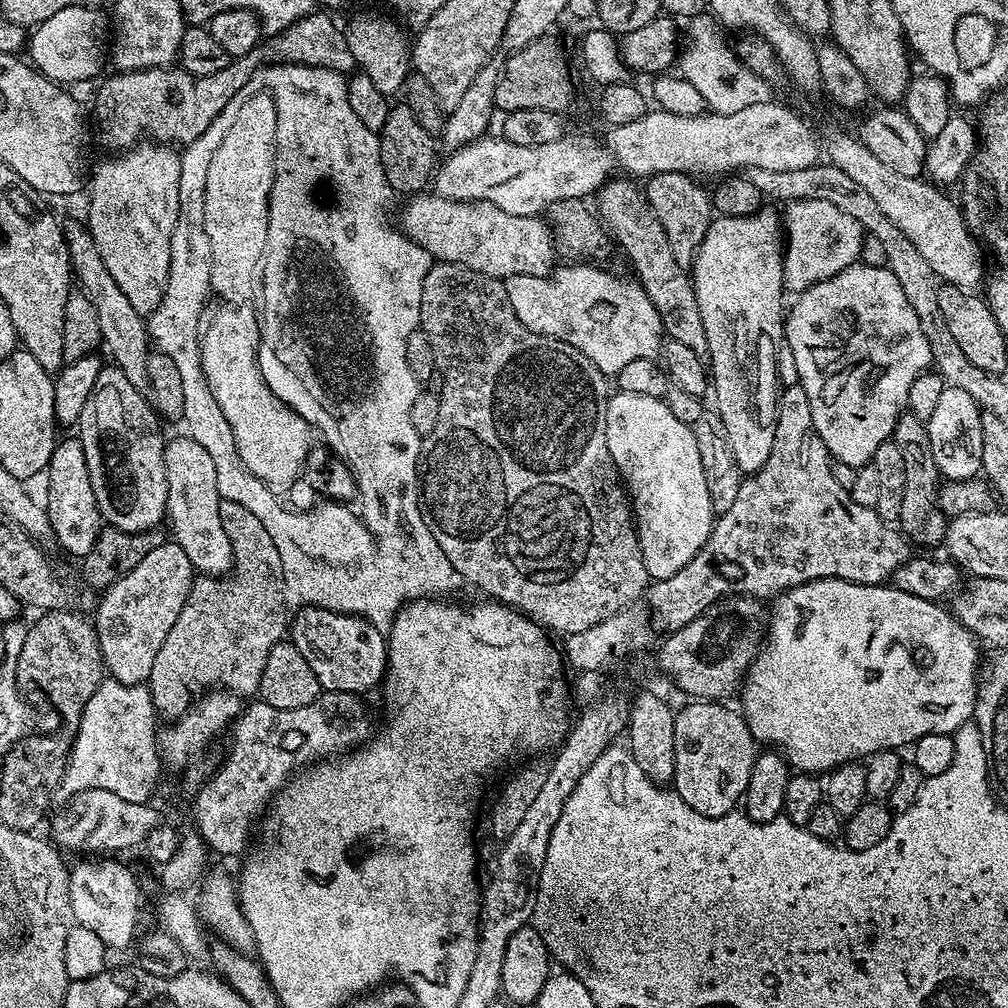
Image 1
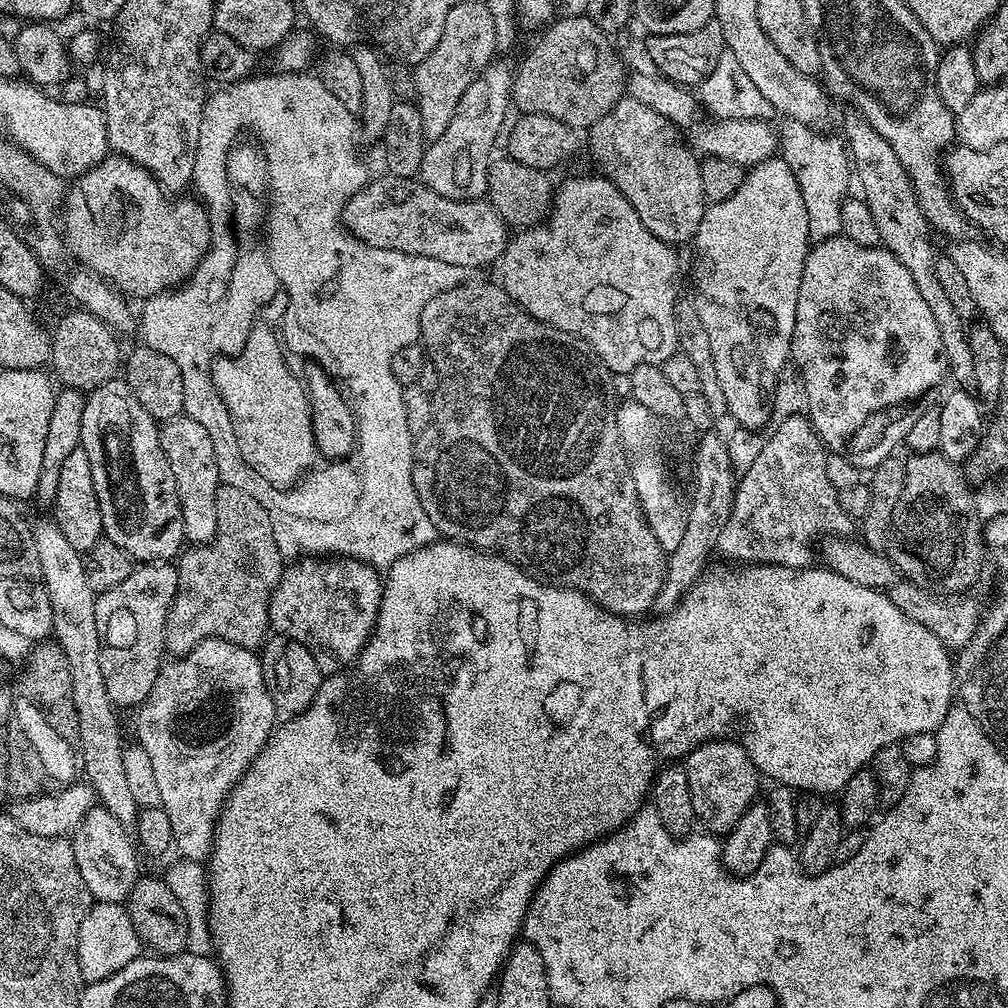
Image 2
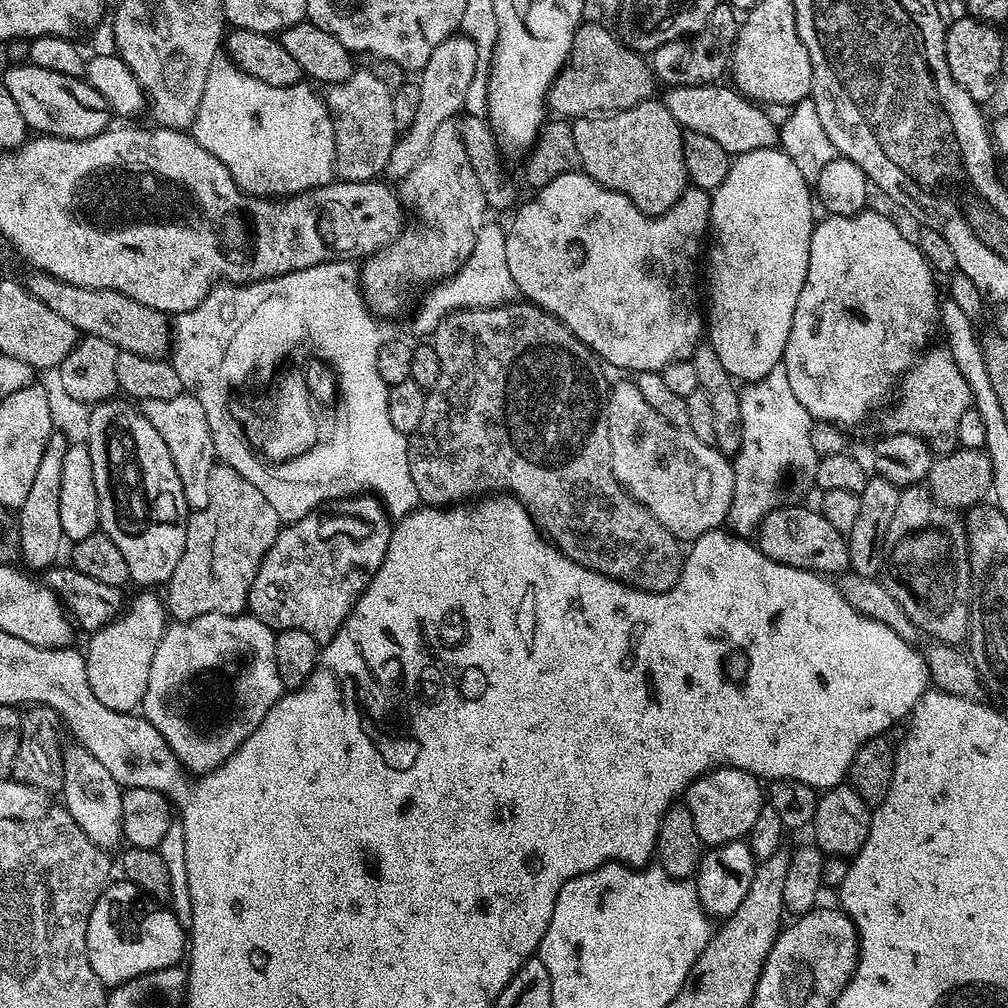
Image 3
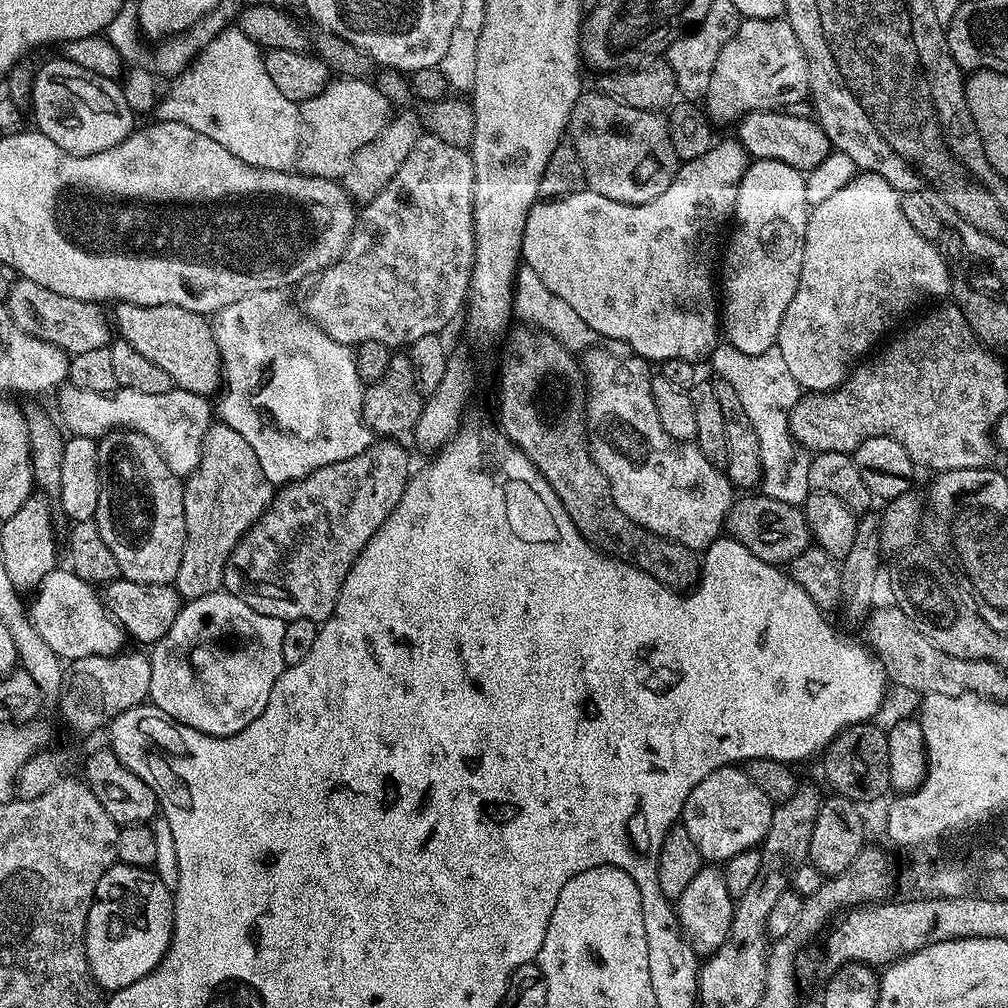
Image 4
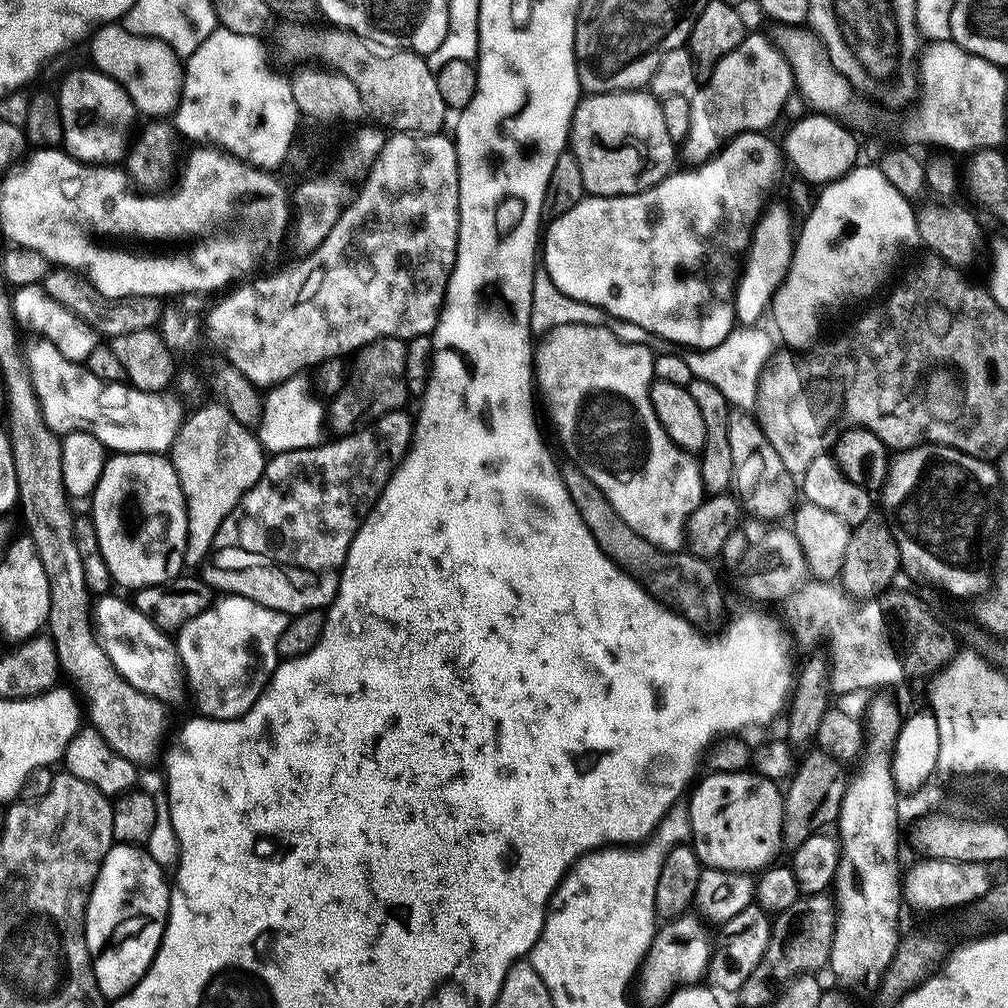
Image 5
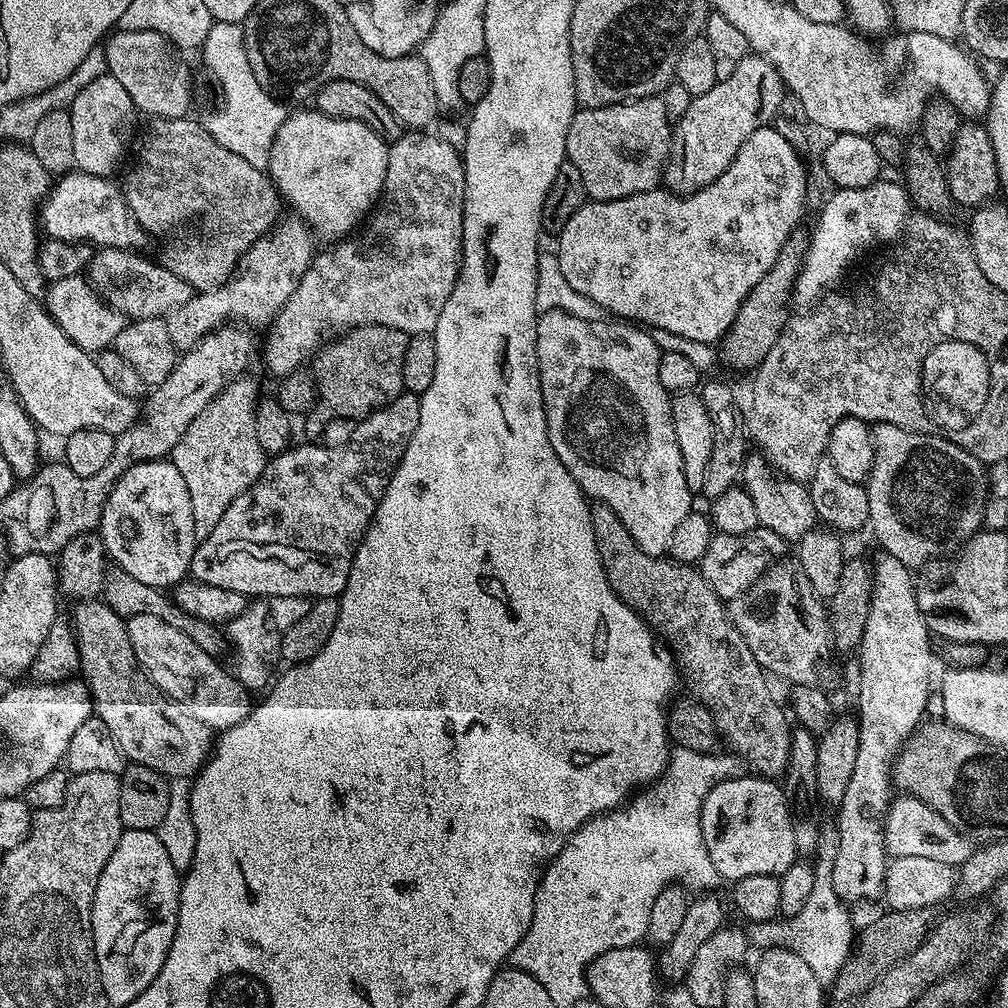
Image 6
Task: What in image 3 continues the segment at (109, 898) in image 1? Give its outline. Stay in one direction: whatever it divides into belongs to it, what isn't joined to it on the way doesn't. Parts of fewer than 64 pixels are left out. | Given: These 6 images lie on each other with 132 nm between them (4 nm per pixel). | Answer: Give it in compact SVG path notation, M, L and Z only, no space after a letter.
M71 744L61 753L61 787L63 807L71 814L82 830L96 845L112 850L123 839L121 830L122 786L110 775L110 770L98 758L79 744Z

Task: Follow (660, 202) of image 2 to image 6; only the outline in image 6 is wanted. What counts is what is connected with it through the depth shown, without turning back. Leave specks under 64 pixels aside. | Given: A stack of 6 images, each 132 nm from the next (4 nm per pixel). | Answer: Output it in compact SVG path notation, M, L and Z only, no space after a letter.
M659 95L601 108L580 108L566 134L566 160L578 166L585 193L593 201L621 200L650 192L661 183L664 175L672 130L666 106L662 106Z

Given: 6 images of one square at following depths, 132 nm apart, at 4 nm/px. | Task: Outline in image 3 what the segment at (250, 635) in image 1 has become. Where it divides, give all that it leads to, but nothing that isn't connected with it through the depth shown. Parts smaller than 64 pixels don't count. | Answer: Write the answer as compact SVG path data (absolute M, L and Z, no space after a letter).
M213 464L208 501L189 515L186 550L166 585L167 615L176 622L202 614L241 615L248 606L254 574L281 527L281 518L253 483L226 464Z

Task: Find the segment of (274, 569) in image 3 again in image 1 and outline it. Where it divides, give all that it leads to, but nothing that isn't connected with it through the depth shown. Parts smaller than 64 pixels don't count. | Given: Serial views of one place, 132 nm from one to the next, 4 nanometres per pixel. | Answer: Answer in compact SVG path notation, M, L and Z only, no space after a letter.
M301 607L290 620L290 642L310 662L314 678L325 692L354 692L365 694L379 685L388 667L386 636L358 615L332 612L330 609Z

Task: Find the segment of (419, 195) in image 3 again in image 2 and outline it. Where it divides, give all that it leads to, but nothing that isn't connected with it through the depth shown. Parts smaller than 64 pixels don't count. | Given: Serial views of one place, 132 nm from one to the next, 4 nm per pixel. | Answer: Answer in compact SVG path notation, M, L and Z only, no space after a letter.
M501 58L493 59L466 86L466 94L450 118L450 126L442 130L442 138L431 141L424 149L422 166L418 173L423 183L434 186L438 194L455 200L479 200L487 193L488 168L494 156L494 140L503 120L510 114L513 65Z

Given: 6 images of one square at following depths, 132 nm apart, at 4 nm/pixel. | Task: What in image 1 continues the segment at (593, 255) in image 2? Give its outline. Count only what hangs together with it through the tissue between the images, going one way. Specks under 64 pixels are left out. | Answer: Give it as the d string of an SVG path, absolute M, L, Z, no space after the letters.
M568 262L565 268L557 267L547 276L509 276L504 289L524 328L569 343L612 378L622 366L638 358L655 357L665 339L664 327L639 280L627 280L596 264Z

